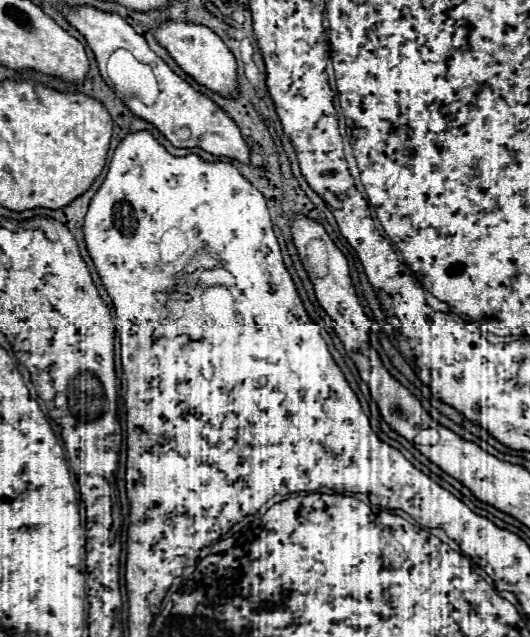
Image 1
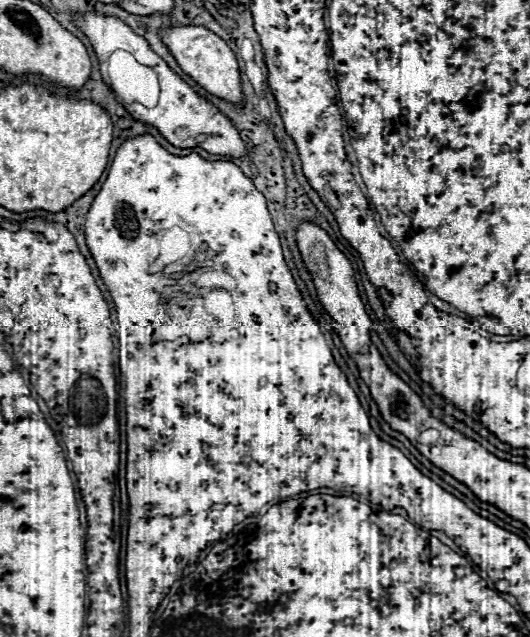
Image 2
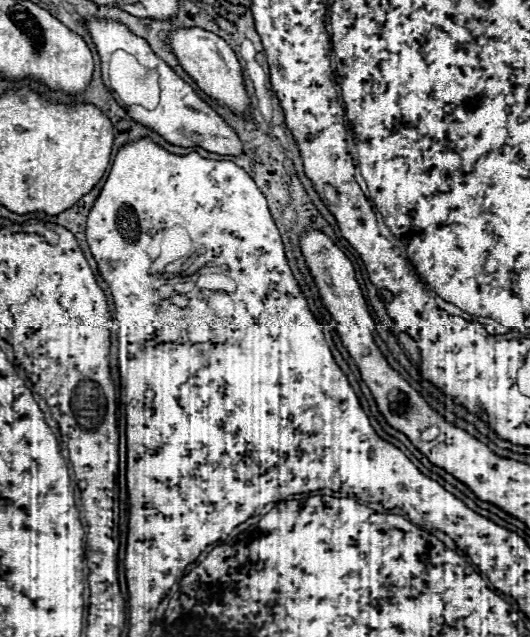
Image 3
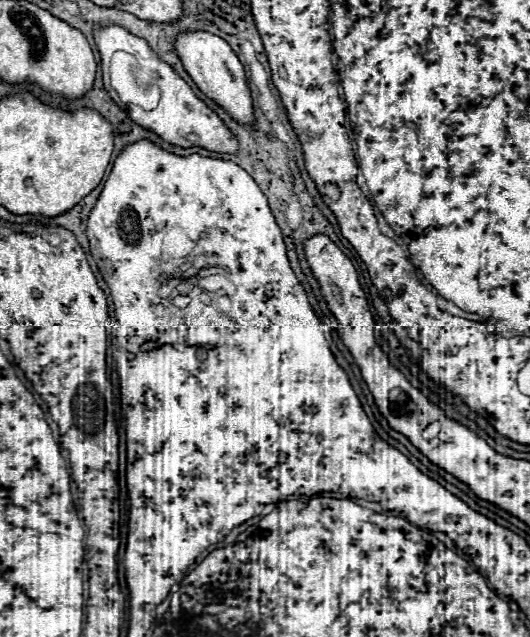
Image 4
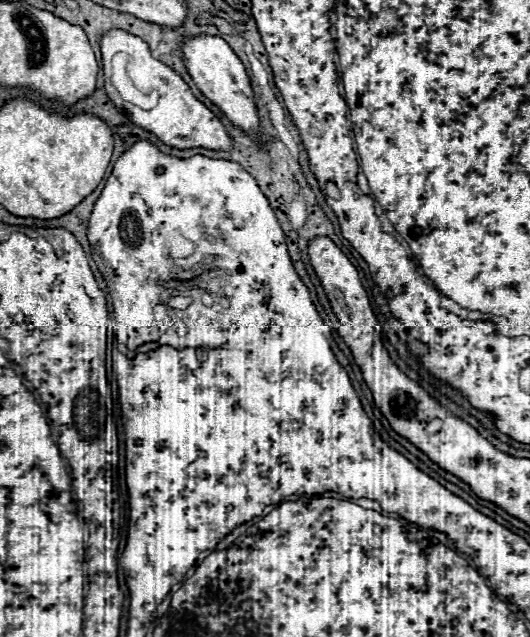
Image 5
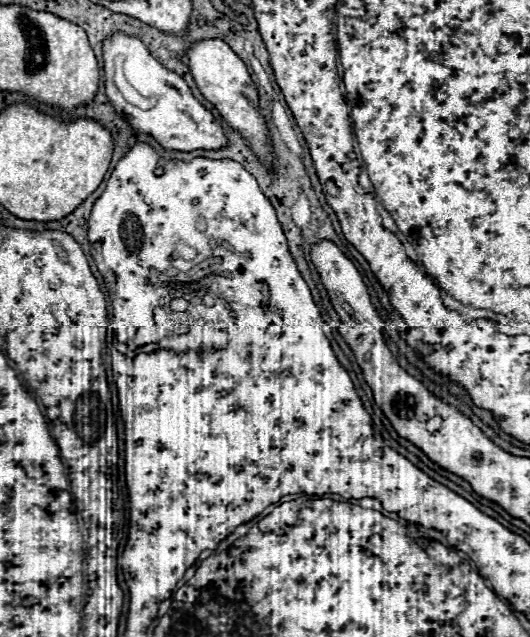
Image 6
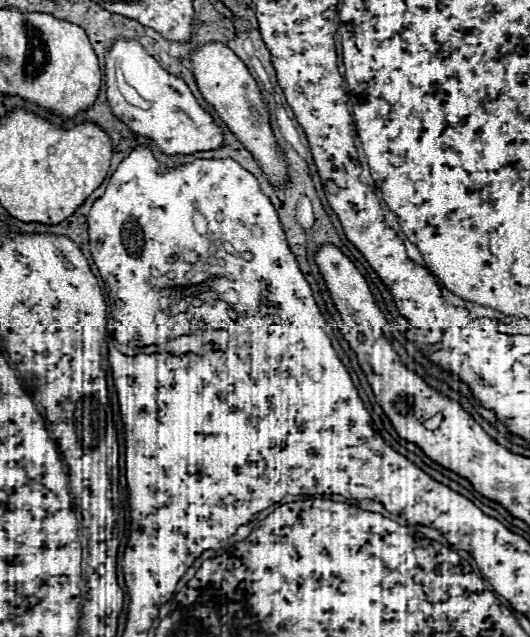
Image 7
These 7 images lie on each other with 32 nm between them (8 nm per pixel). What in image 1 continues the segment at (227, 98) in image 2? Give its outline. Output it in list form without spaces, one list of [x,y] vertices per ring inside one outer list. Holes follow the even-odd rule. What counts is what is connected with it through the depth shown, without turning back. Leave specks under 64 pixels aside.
[[[166,22],[154,30],[156,40],[176,58],[178,66],[190,74],[198,84],[206,86],[214,94],[224,98],[238,98],[238,74],[236,74],[236,58],[230,48],[206,26],[186,24],[186,22]]]

